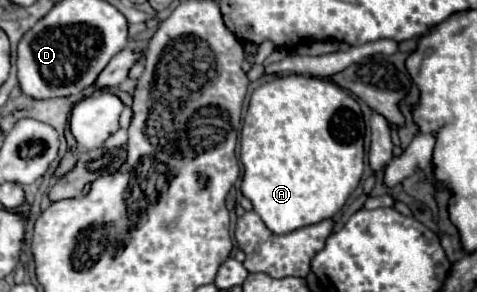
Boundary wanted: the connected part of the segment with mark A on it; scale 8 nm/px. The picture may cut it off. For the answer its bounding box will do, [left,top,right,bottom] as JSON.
[241,74,365,234]

